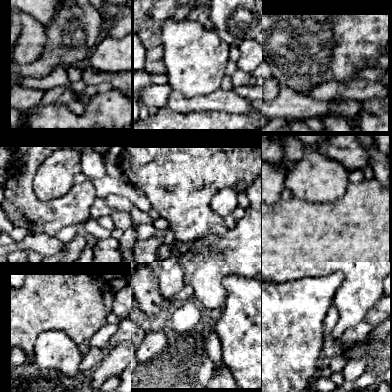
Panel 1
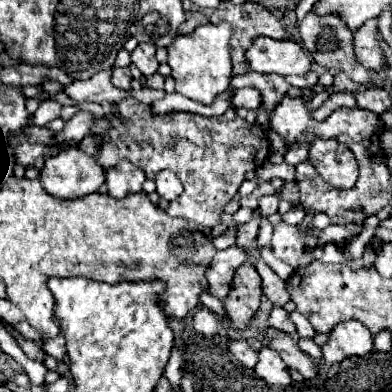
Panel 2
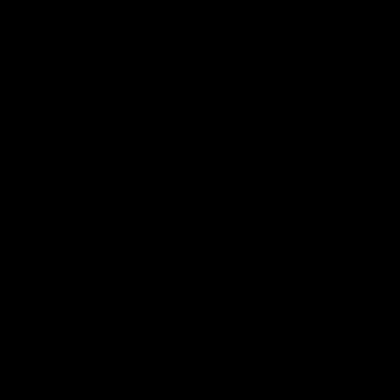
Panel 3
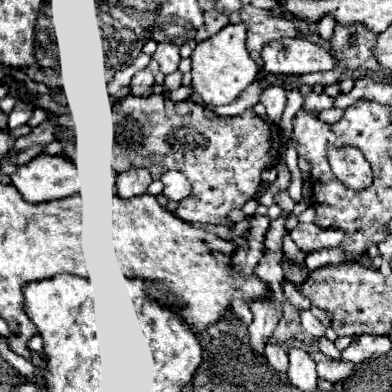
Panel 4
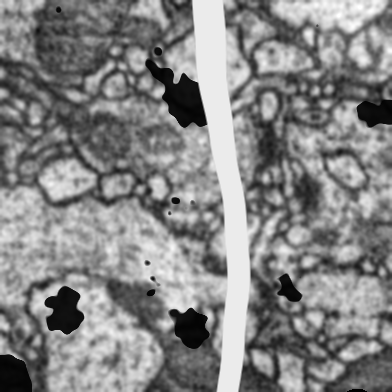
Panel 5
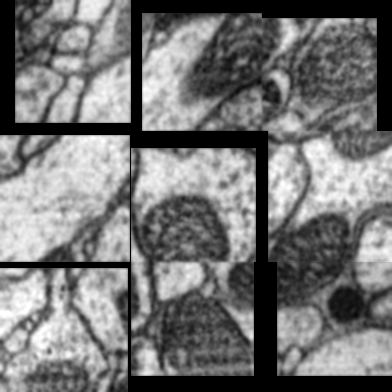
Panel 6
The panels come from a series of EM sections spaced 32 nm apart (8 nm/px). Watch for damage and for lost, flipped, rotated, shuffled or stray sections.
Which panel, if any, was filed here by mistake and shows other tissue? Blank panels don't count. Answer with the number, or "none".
6

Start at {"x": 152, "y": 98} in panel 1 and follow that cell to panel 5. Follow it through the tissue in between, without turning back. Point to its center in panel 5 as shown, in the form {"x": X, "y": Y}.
{"x": 270, "y": 103}

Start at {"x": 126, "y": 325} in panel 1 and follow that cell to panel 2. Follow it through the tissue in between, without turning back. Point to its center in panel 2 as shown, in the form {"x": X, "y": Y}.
{"x": 279, "y": 317}

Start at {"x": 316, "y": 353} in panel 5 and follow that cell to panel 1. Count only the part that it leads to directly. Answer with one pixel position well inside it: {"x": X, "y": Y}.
{"x": 94, "y": 356}

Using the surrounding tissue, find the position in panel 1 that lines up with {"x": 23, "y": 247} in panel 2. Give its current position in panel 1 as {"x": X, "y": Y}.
{"x": 364, "y": 252}

